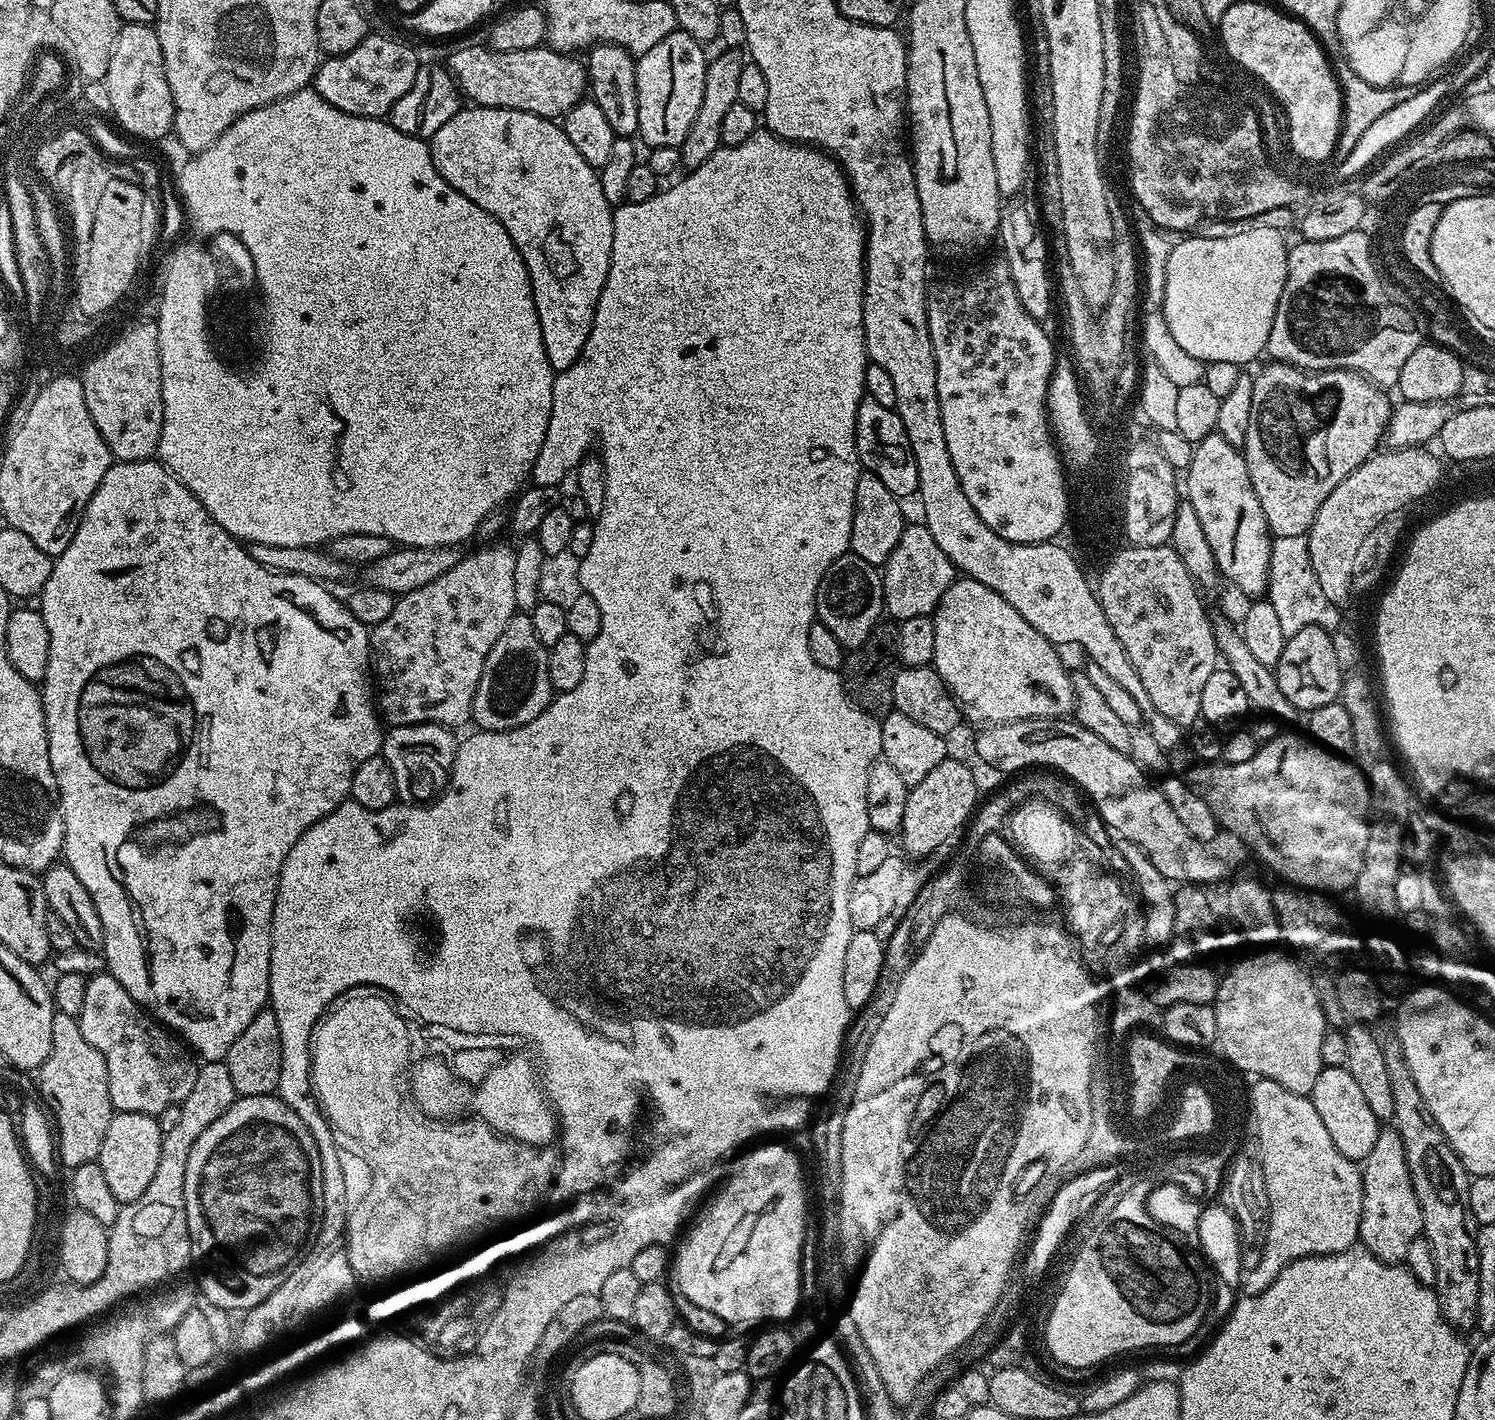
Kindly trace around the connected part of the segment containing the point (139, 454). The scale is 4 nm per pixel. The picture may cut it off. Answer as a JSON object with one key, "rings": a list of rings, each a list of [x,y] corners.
{"rings":[[[137,326],[132,329],[129,327],[123,339],[116,343],[107,355],[100,357],[100,360],[96,360],[96,363],[88,368],[87,379],[81,382],[86,394],[86,410],[90,410],[90,418],[94,418],[94,426],[98,426],[98,434],[102,434],[113,457],[120,462],[153,459],[160,447],[164,417],[162,382],[157,368],[156,328]]]}

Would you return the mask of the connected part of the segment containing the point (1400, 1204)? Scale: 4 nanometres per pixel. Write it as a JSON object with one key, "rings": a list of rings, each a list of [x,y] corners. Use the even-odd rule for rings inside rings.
{"rings":[[[1381,1127],[1378,1142],[1370,1149],[1370,1154],[1360,1164],[1362,1178],[1362,1222],[1360,1223],[1359,1243],[1370,1255],[1384,1264],[1403,1265],[1408,1258],[1410,1242],[1421,1239],[1422,1206],[1418,1206],[1418,1194],[1414,1194],[1414,1182],[1410,1182],[1410,1166],[1406,1166],[1406,1146],[1402,1146],[1402,1138],[1395,1127]]]}

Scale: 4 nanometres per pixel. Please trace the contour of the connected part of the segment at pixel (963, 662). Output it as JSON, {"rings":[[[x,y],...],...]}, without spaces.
{"rings":[[[958,578],[949,586],[946,594],[942,594],[932,621],[934,622],[934,658],[931,667],[936,669],[942,682],[946,682],[946,686],[956,698],[956,703],[960,705],[963,715],[967,719],[969,716],[976,726],[1009,724],[1014,720],[1054,720],[1067,717],[1075,709],[1076,695],[1072,689],[1072,676],[1064,669],[1064,664],[1060,661],[1059,654],[1056,653],[1059,652],[1057,645],[1042,638],[1042,634],[1038,634],[1038,630],[1034,630],[1034,626],[1030,626],[1030,622],[1026,622],[1026,618],[1022,618],[1022,614],[1018,614],[1018,610],[1014,610],[1014,606],[1010,606],[1010,602],[1006,602],[1006,598],[1002,598],[997,592],[990,590],[990,586],[982,586],[982,582],[977,580]]]}

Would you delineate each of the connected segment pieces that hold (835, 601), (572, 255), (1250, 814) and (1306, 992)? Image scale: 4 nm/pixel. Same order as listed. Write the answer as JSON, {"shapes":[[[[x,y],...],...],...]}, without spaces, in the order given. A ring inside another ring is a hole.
{"shapes":[[[[842,554],[833,562],[830,570],[826,570],[826,574],[818,586],[816,615],[819,623],[824,624],[826,630],[830,630],[830,634],[834,634],[834,638],[838,638],[838,642],[842,642],[845,650],[865,647],[868,635],[872,633],[872,629],[877,624],[881,623],[882,617],[885,615],[884,578],[881,569],[870,562],[862,562],[862,558],[857,556]]],[[[461,107],[460,111],[454,114],[454,118],[450,118],[450,122],[446,122],[432,136],[430,147],[432,161],[441,178],[450,186],[454,186],[454,190],[466,194],[466,198],[470,198],[470,202],[482,206],[482,210],[486,210],[486,214],[494,214],[494,218],[498,218],[498,222],[502,222],[502,226],[506,226],[506,234],[510,234],[514,246],[518,246],[518,254],[522,254],[522,258],[526,262],[526,270],[530,274],[534,306],[538,310],[538,322],[542,326],[542,342],[553,373],[558,374],[562,370],[574,366],[578,354],[584,352],[586,338],[592,336],[594,314],[600,307],[600,295],[608,282],[610,258],[616,243],[614,208],[613,205],[606,202],[606,194],[602,194],[602,182],[597,169],[592,168],[590,162],[586,162],[586,158],[582,158],[582,154],[578,154],[574,142],[570,142],[570,138],[556,120],[547,120],[545,116],[530,114],[522,110],[510,110],[509,108]]],[[[1281,734],[1267,740],[1265,744],[1257,747],[1254,758],[1250,762],[1238,762],[1237,764],[1225,764],[1216,762],[1204,776],[1204,788],[1202,795],[1204,801],[1214,810],[1214,818],[1218,821],[1221,829],[1225,833],[1229,832],[1232,836],[1237,836],[1248,848],[1256,851],[1256,856],[1272,872],[1277,872],[1281,876],[1281,881],[1287,882],[1292,886],[1299,886],[1305,890],[1319,890],[1324,894],[1340,892],[1343,888],[1351,889],[1358,878],[1358,870],[1362,870],[1362,862],[1366,858],[1366,838],[1368,837],[1368,778],[1367,775],[1351,759],[1343,755],[1331,752],[1329,748],[1313,742],[1311,739],[1304,738],[1300,741],[1296,736]]],[[[1260,950],[1257,956],[1240,960],[1228,973],[1223,973],[1216,995],[1218,1018],[1216,1044],[1224,1051],[1223,1059],[1233,1069],[1247,1075],[1261,1075],[1265,1080],[1278,1082],[1299,1096],[1308,1096],[1318,1082],[1322,1062],[1322,1038],[1326,1031],[1322,1006],[1312,985],[1312,976],[1304,973],[1294,961],[1280,950]]]]}

